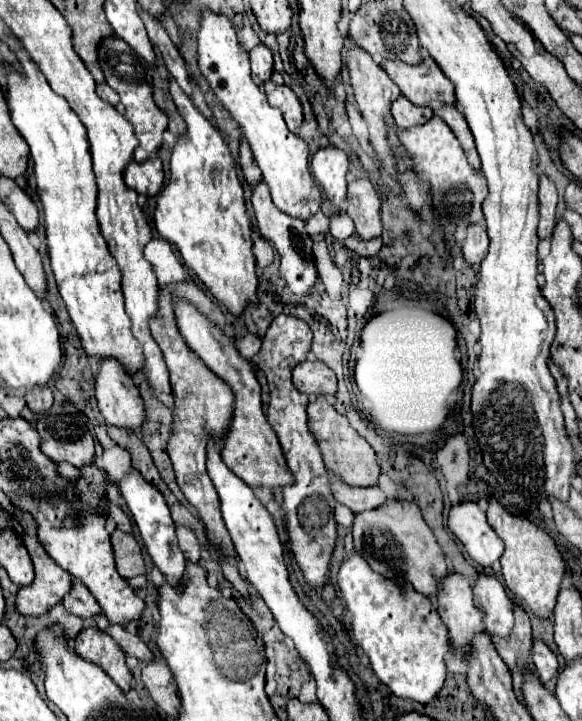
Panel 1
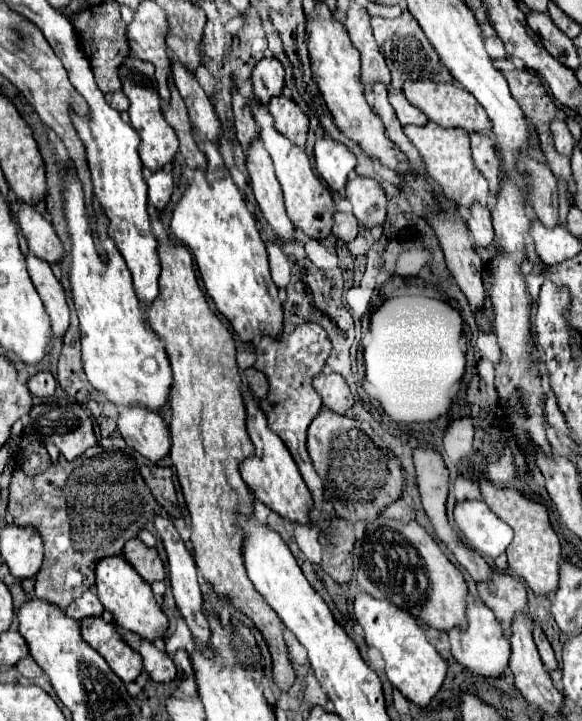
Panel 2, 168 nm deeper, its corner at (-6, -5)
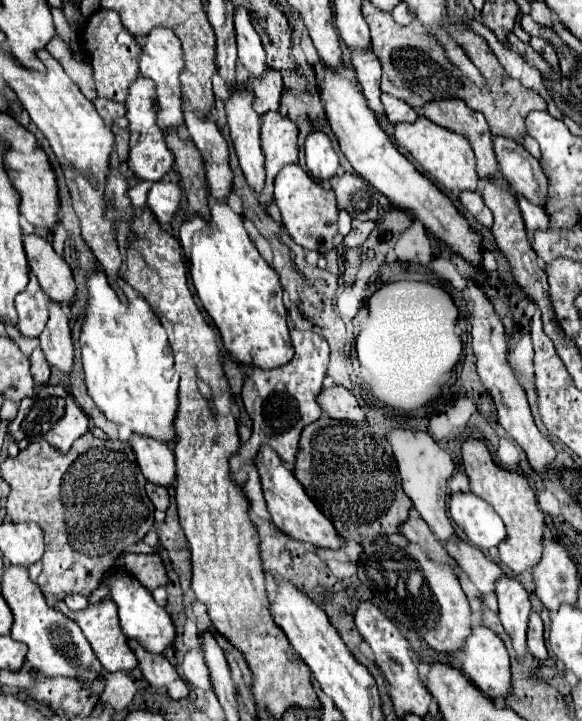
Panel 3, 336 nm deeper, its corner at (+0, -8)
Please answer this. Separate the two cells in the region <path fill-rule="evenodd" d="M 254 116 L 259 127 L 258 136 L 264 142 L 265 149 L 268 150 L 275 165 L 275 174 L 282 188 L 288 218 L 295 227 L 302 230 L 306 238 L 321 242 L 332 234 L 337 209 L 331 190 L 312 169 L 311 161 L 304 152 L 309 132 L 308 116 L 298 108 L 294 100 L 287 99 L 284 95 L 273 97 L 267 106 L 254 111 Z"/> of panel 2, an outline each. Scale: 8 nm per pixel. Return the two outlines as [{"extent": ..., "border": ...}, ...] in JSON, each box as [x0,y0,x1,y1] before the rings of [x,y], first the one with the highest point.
[{"extent":[267,95,309,148],"border":[[[284,95],[273,97],[268,102],[267,108],[271,112],[276,131],[298,147],[303,148],[309,132],[309,120],[294,100],[287,99]]]},{"extent":[254,106,337,242],"border":[[[267,106],[254,111],[254,116],[259,127],[258,136],[264,142],[265,149],[268,150],[273,165],[275,165],[275,174],[282,188],[288,218],[295,227],[302,230],[306,238],[317,239],[321,242],[332,234],[334,214],[337,213],[336,201],[333,200],[331,190],[323,184],[323,180],[312,169],[311,161],[306,155],[307,153],[304,152],[304,147],[298,147],[276,131],[271,112],[268,111]]]}]

